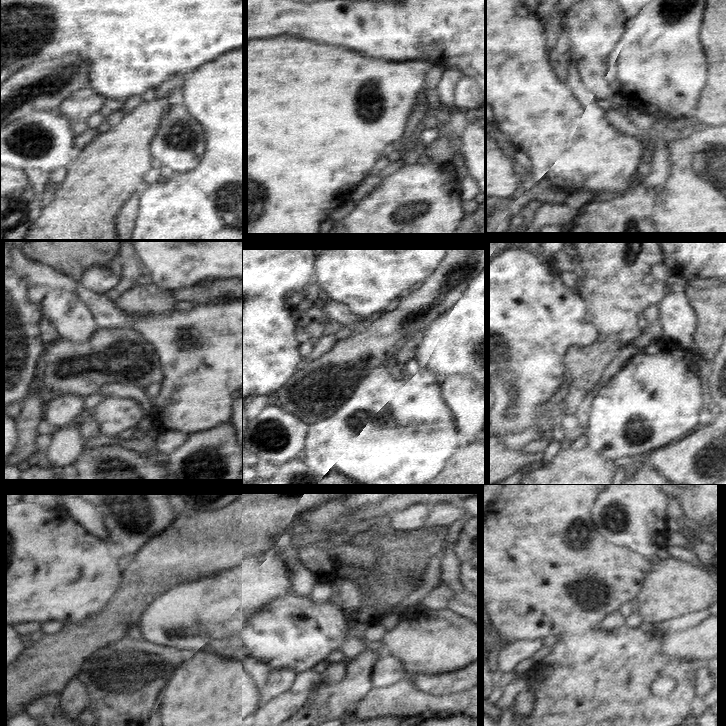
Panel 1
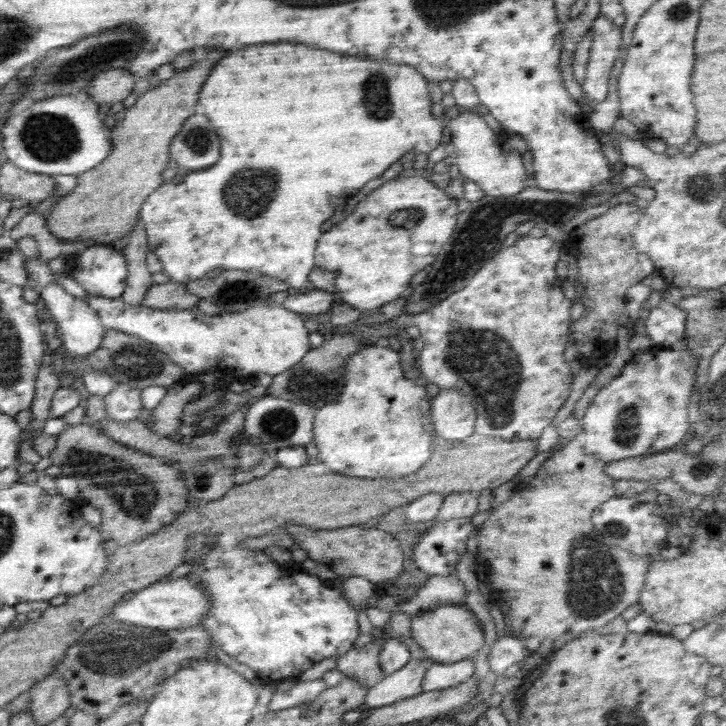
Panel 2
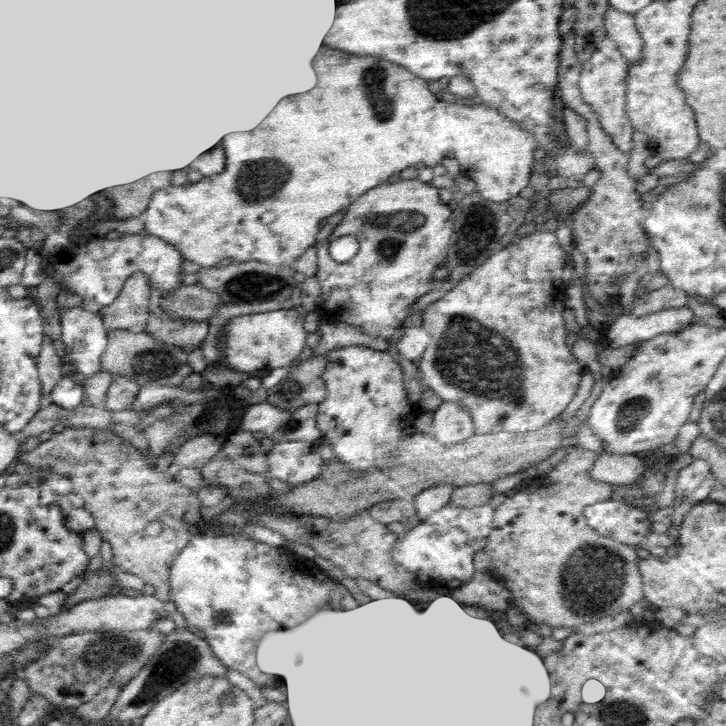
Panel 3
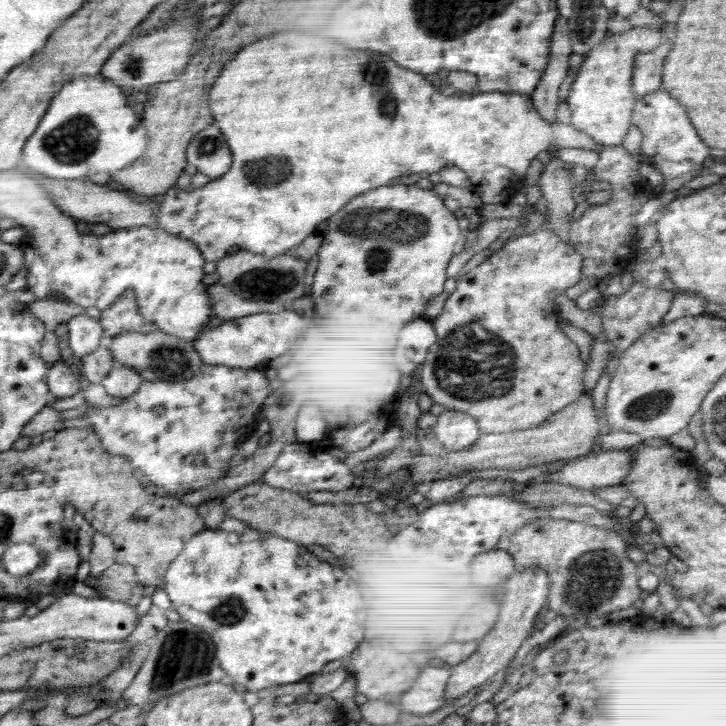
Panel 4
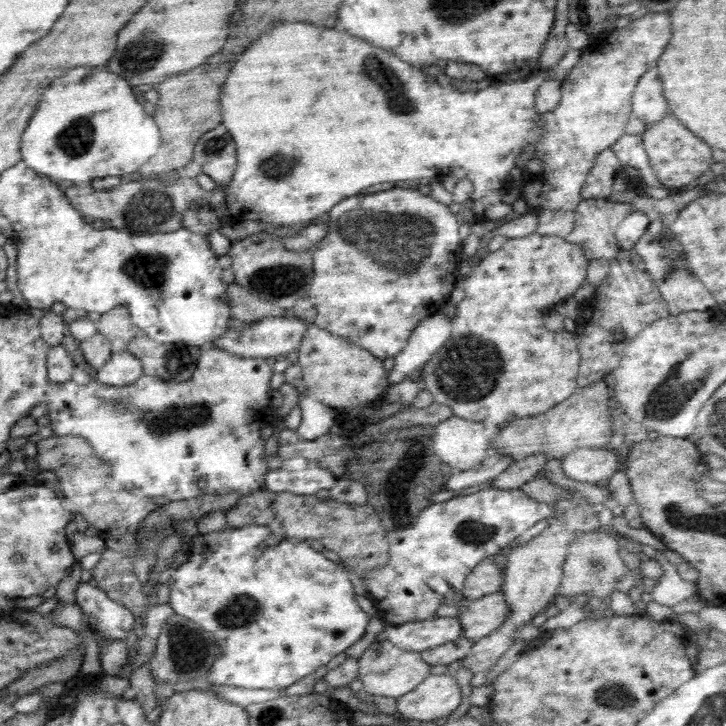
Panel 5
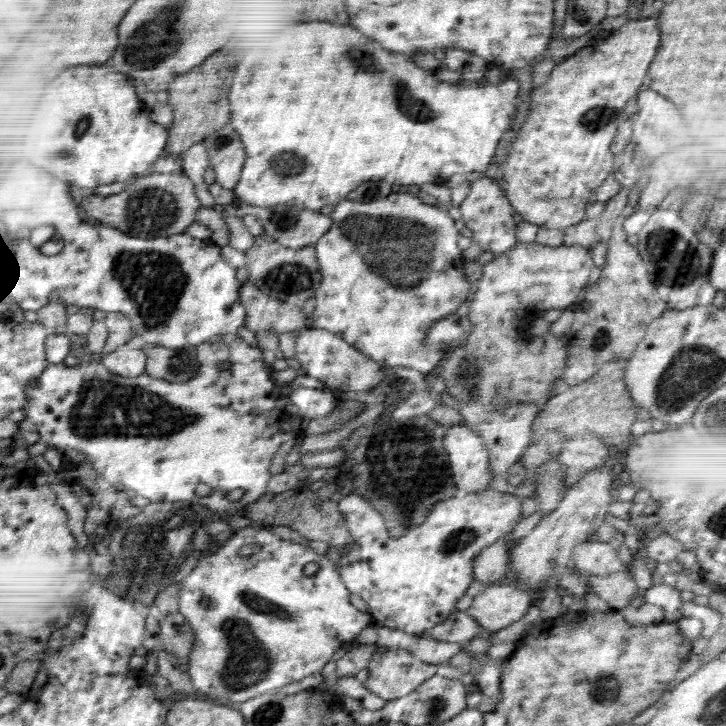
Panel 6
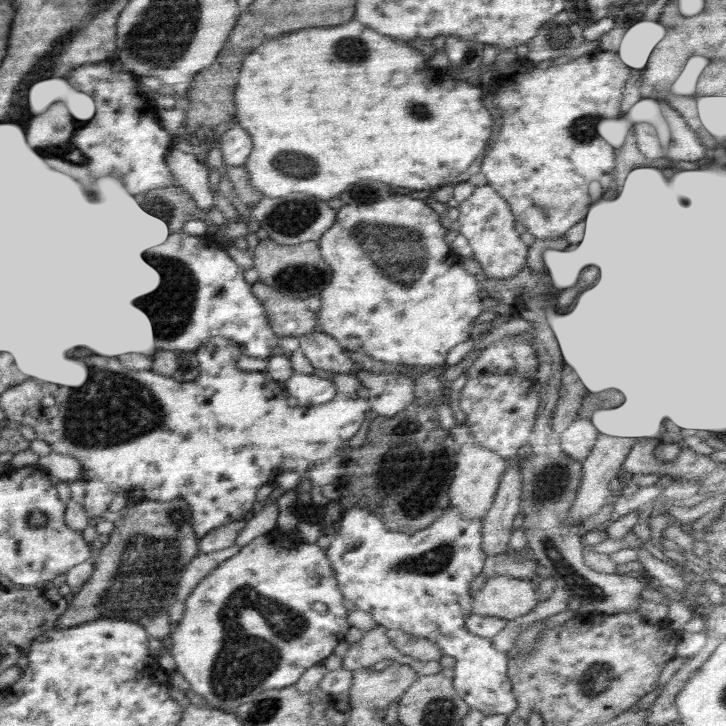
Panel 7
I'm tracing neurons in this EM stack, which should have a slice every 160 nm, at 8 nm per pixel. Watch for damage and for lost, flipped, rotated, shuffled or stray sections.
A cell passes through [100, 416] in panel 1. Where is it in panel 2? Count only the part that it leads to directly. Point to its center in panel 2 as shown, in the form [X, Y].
[124, 403]

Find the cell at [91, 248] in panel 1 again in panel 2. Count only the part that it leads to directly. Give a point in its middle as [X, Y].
[105, 206]

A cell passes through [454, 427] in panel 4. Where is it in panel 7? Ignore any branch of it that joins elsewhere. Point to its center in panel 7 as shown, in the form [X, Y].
[479, 470]

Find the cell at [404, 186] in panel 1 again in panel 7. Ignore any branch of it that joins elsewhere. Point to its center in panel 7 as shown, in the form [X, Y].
[397, 292]

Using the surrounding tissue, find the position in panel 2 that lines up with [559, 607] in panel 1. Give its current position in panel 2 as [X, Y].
[563, 613]

